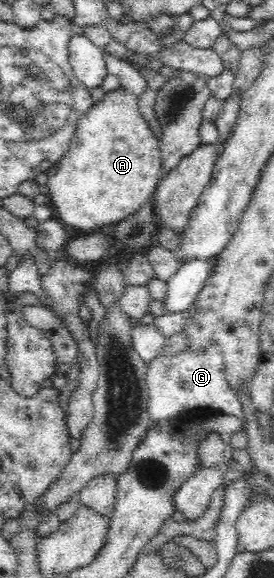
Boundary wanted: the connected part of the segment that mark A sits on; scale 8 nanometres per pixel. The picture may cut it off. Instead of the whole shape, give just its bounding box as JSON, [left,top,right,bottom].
[46,87,162,232]

